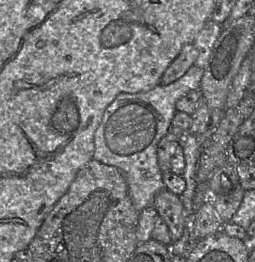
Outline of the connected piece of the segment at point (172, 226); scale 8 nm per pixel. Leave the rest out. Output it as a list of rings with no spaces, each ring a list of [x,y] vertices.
[[[165,188],[156,195],[153,206],[166,222],[172,243],[178,241],[183,236],[186,227],[180,197]]]

